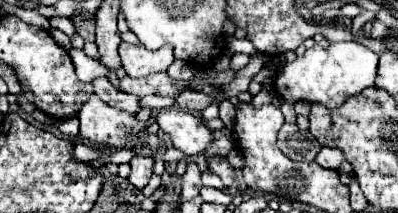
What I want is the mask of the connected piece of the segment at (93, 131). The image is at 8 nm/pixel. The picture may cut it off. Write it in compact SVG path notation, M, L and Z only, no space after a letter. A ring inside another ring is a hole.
M97 95L89 97L89 101L81 107L77 117L81 121L81 137L85 141L97 143L101 149L133 149L135 153L147 153L149 157L155 157L159 151L161 139L147 131L147 127L149 127L147 123L139 121L133 113L107 105Z

